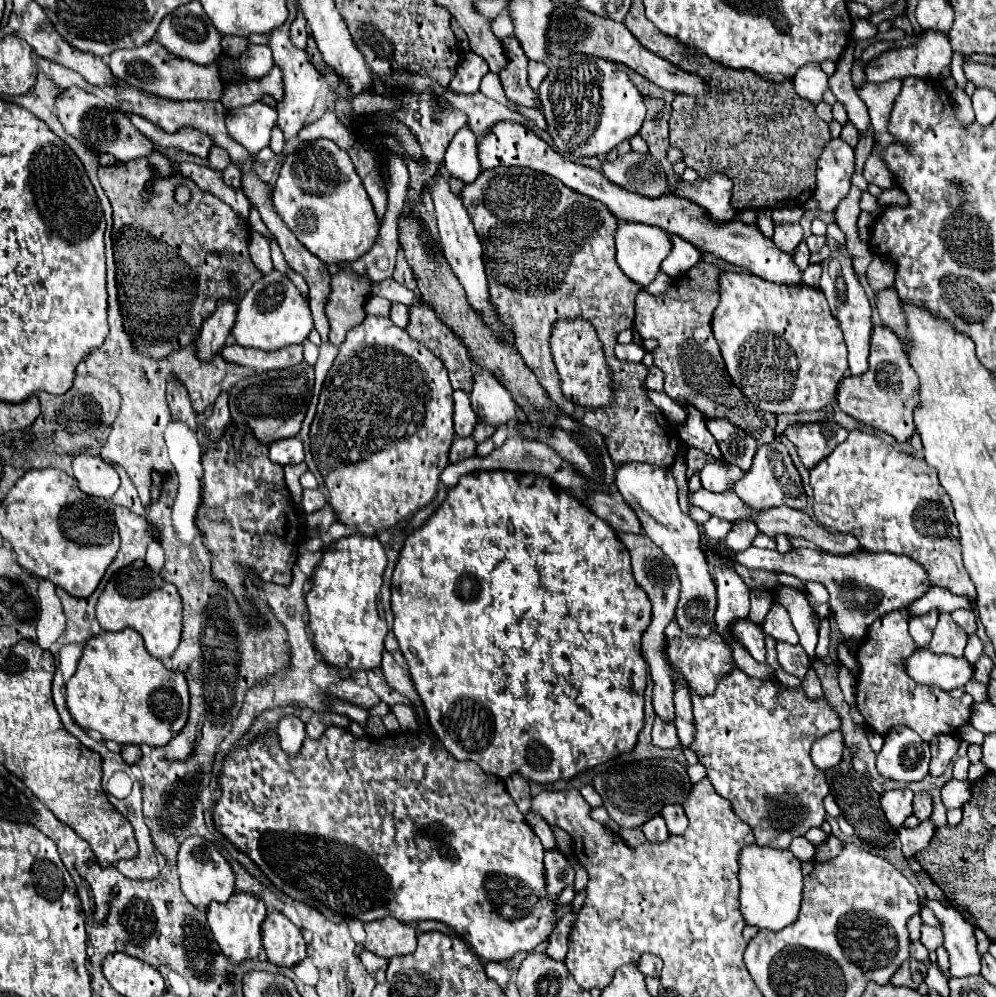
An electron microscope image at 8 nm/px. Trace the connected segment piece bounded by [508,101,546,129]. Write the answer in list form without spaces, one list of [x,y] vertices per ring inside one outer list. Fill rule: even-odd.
[[[508,101],[508,107],[510,109],[518,109],[522,115],[526,115],[528,119],[532,119],[540,129],[546,129],[546,119],[544,119],[544,115],[542,115],[542,111],[538,107],[522,107],[522,105],[512,103],[512,101]]]

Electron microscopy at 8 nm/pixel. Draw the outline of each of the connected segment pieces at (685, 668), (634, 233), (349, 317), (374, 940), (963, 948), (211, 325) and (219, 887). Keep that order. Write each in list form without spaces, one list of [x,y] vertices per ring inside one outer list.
[[[674,619],[666,627],[666,643],[668,643],[668,649],[666,649],[668,659],[670,659],[672,667],[676,669],[676,675],[686,679],[686,683],[690,687],[690,693],[710,695],[716,689],[716,685],[720,683],[720,679],[736,667],[732,663],[732,647],[728,647],[724,637],[714,627],[712,627],[708,637],[692,639],[690,635],[684,635],[684,631],[680,631],[680,625]]]
[[[620,223],[616,231],[616,261],[626,277],[630,277],[640,287],[648,287],[656,273],[660,271],[660,263],[668,257],[672,249],[670,235],[660,227],[644,225],[644,223]]]
[[[340,271],[332,275],[326,317],[330,323],[330,343],[342,345],[346,333],[364,321],[364,299],[370,295],[370,281],[360,275]]]
[[[380,919],[366,923],[366,943],[364,949],[392,959],[394,955],[408,955],[416,949],[416,929],[412,925],[400,923],[398,919]]]
[[[920,897],[920,905],[934,911],[942,923],[944,947],[950,955],[950,975],[952,977],[970,977],[980,975],[980,955],[976,949],[974,927],[960,917],[954,907],[944,907],[940,901]]]
[[[222,301],[216,309],[216,313],[212,313],[212,317],[208,317],[200,329],[196,343],[196,357],[204,359],[208,363],[208,359],[212,355],[216,355],[216,351],[222,351],[226,337],[230,335],[230,329],[234,325],[236,319],[236,305],[234,301]]]
[[[188,837],[178,851],[178,875],[182,893],[196,907],[208,907],[212,901],[224,903],[234,893],[234,873],[216,847],[202,837]]]

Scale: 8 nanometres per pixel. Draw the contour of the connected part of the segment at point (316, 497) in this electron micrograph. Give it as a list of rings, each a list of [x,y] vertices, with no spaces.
[[[304,489],[304,491],[302,491],[302,503],[300,503],[300,507],[302,507],[304,513],[318,511],[318,509],[322,509],[324,505],[326,505],[326,497],[324,497],[324,493],[322,493],[320,489],[314,489],[314,491]]]

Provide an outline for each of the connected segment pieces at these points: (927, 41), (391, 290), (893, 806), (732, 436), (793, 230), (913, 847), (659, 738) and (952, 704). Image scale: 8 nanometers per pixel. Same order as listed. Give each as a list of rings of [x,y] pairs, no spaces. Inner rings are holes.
[[[924,31],[922,39],[908,49],[896,49],[896,51],[888,51],[878,55],[876,59],[872,59],[872,63],[868,63],[864,67],[866,79],[870,83],[884,83],[888,79],[904,79],[904,77],[922,77],[922,79],[940,79],[940,73],[944,71],[944,67],[948,67],[952,61],[952,49],[948,43],[948,35],[946,33],[938,33],[938,31]]]
[[[386,279],[382,283],[372,283],[372,293],[374,295],[380,295],[380,297],[386,297],[390,301],[400,301],[404,305],[410,307],[410,303],[416,299],[416,293],[406,289],[404,285],[396,283],[394,279]]]
[[[894,789],[882,795],[882,811],[892,827],[900,827],[906,817],[912,815],[912,791]]]
[[[706,419],[706,427],[714,435],[724,461],[748,471],[756,453],[756,441],[752,435],[740,431],[740,427],[728,423],[728,419]]]
[[[782,223],[782,225],[776,225],[772,241],[776,243],[776,247],[780,247],[782,251],[792,255],[794,249],[798,247],[798,243],[802,241],[802,227],[800,227],[800,223],[792,223],[792,225]]]
[[[932,821],[920,823],[916,829],[900,829],[900,841],[902,841],[902,853],[906,859],[916,857],[920,851],[928,847],[930,837],[934,835],[934,825]]]
[[[660,717],[654,719],[654,727],[652,727],[652,743],[656,747],[678,747],[678,735],[676,735],[676,727],[674,723],[664,723]]]
[[[906,609],[892,611],[876,619],[868,627],[868,637],[862,643],[860,651],[856,653],[856,659],[860,663],[860,675],[856,685],[856,707],[862,713],[866,725],[880,735],[886,735],[896,725],[906,725],[912,731],[916,731],[926,743],[930,743],[934,735],[954,733],[956,729],[966,725],[970,719],[974,699],[968,693],[964,693],[962,699],[952,699],[938,687],[914,683],[900,667],[902,659],[908,657],[914,649],[916,645],[908,633]]]

